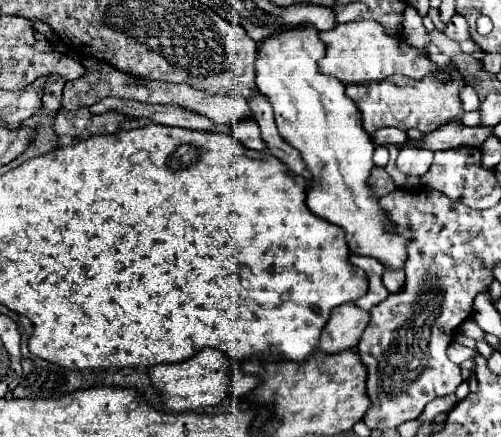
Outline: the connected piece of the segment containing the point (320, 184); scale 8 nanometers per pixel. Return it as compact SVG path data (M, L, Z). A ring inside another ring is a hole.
M303 25L299 29L289 29L279 35L271 35L267 39L263 39L259 43L259 51L257 51L257 59L255 59L257 89L273 105L275 123L277 123L281 137L303 153L303 159L305 159L309 171L315 175L311 189L307 191L309 209L317 217L339 225L347 235L349 249L353 249L355 253L375 257L385 267L401 269L405 263L405 257L407 257L405 237L391 233L393 225L387 221L387 215L379 207L379 199L367 187L367 177L373 169L371 157L373 157L375 145L371 141L371 135L361 127L359 111L357 111L353 99L349 99L345 95L345 85L335 77L327 77L327 75L319 73L317 61L323 57L323 53L325 53L325 45L319 39L319 31L311 25Z

